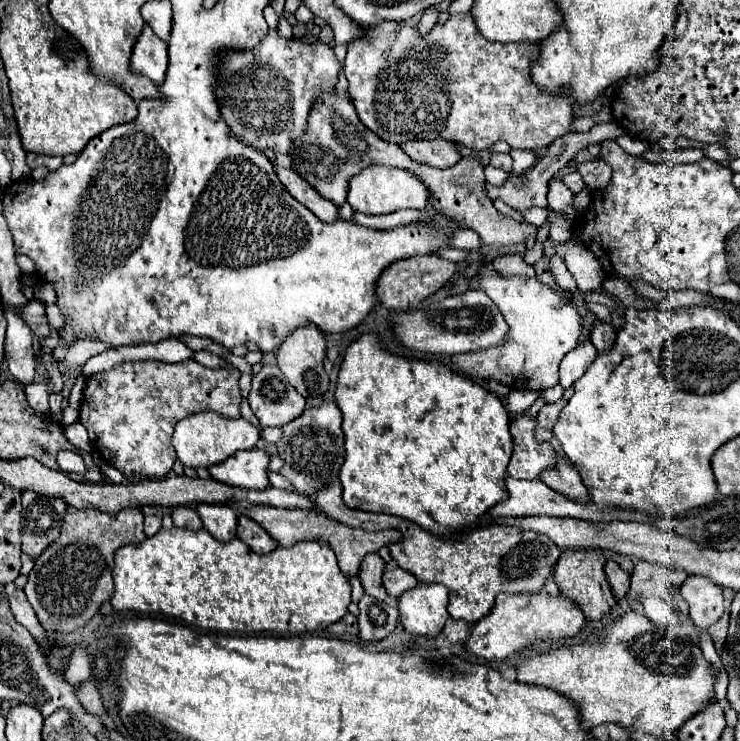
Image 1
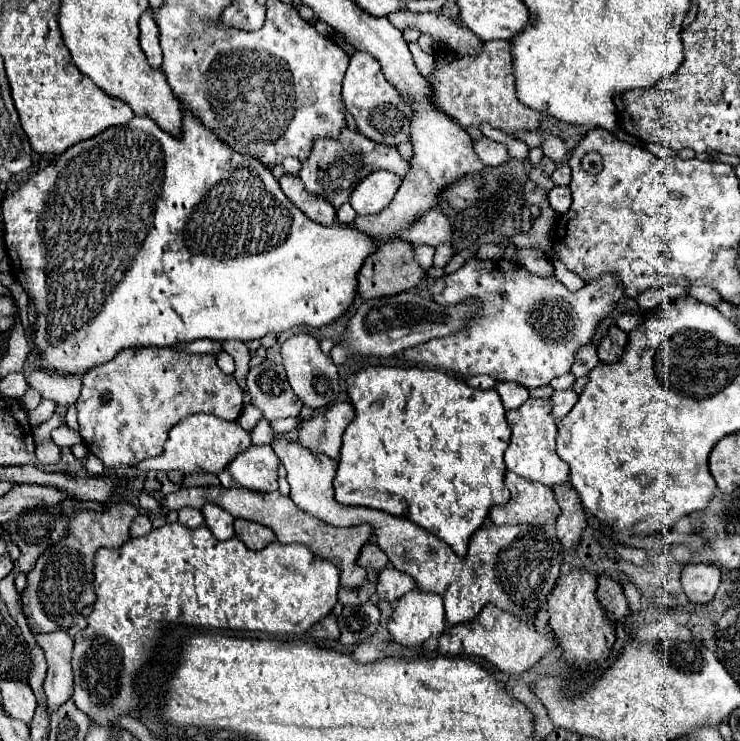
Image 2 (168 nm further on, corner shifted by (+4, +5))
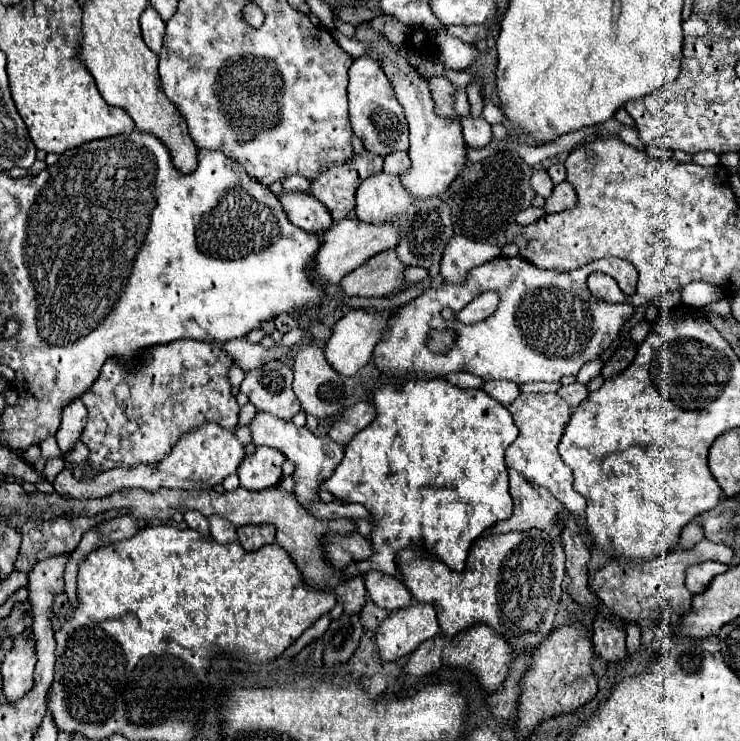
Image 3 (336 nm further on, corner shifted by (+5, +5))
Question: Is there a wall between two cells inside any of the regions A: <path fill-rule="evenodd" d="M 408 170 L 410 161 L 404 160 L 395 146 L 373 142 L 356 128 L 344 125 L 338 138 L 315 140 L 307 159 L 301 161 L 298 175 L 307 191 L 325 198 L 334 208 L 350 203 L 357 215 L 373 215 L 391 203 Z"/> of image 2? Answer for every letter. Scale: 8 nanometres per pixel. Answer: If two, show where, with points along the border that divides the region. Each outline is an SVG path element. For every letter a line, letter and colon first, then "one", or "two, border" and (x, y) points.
A: two, border (402, 178), (389, 169), (376, 169), (366, 175), (350, 191), (348, 202)

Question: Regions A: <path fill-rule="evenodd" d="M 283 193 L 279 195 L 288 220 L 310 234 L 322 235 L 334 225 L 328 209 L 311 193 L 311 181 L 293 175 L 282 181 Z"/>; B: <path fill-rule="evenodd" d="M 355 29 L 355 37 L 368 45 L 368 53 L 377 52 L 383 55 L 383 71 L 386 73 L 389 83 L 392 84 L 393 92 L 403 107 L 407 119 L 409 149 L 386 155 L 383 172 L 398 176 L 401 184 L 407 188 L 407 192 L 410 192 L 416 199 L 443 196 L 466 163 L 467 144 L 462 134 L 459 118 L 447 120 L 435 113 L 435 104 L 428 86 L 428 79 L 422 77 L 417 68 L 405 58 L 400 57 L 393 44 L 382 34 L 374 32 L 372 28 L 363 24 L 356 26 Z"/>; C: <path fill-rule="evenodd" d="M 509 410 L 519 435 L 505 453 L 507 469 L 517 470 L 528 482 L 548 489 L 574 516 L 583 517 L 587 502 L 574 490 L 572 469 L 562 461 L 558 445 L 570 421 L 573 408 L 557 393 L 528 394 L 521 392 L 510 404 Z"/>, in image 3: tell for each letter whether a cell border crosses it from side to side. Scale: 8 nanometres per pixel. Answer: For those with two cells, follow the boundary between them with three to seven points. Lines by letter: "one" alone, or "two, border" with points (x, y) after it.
A: two, border (283, 192), (298, 191), (301, 193), (311, 193)
B: two, border (408, 151), (410, 166), (399, 177)
C: one

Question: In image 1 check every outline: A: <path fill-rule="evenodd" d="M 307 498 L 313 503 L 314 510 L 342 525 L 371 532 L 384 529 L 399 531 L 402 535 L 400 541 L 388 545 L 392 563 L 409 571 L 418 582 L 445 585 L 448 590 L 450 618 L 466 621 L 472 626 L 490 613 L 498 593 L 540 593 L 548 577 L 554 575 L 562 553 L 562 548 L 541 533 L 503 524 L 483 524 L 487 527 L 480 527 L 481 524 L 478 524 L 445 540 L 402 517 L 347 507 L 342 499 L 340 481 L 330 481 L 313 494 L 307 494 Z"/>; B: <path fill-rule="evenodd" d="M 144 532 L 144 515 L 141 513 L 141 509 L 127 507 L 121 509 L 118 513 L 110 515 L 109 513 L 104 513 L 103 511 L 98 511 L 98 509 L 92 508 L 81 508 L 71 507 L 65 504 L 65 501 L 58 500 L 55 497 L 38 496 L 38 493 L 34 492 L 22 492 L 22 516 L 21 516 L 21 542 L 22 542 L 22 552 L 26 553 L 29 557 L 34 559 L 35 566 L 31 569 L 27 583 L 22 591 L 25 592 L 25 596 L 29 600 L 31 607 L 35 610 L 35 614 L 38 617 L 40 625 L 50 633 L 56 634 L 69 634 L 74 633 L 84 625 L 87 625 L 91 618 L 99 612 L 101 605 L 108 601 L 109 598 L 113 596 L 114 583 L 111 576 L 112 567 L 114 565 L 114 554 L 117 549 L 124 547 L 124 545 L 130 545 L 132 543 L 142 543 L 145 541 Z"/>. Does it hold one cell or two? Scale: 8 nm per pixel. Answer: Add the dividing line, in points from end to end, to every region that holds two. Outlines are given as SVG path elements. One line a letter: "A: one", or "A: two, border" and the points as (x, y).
A: one
B: two, border (68, 506), (64, 512), (57, 538), (34, 559)

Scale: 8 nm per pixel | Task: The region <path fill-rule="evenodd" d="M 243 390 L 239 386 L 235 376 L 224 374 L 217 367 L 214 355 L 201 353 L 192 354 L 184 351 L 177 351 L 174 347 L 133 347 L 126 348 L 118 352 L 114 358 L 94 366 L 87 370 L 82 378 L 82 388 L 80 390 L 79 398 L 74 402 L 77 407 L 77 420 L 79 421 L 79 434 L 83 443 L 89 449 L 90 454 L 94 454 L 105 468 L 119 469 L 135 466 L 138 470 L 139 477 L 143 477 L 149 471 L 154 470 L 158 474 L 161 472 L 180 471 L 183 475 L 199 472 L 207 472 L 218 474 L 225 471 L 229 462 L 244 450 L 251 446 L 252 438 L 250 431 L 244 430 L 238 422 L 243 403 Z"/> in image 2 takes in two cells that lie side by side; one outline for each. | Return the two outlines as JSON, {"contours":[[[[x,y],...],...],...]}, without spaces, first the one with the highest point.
{"contours":[[[[133,347],[121,350],[121,352],[118,352],[111,360],[87,370],[82,378],[82,388],[80,390],[79,398],[74,404],[77,407],[78,413],[78,432],[84,445],[89,449],[89,453],[94,454],[99,458],[99,460],[103,462],[105,468],[119,469],[127,468],[129,466],[137,467],[137,464],[143,462],[143,460],[161,455],[171,428],[173,428],[177,422],[186,418],[186,416],[190,416],[190,414],[213,414],[213,416],[218,416],[219,418],[223,418],[223,420],[230,420],[231,422],[236,421],[244,407],[243,396],[243,390],[241,390],[235,376],[224,374],[224,372],[217,367],[214,355],[207,353],[192,354],[184,351],[177,351],[174,347]]],[[[190,414],[177,422],[169,431],[167,441],[161,455],[147,458],[137,464],[138,475],[143,477],[149,471],[161,472],[180,471],[183,475],[199,472],[218,474],[225,471],[229,462],[251,446],[250,431],[244,430],[236,421],[223,420],[213,414]]]]}

